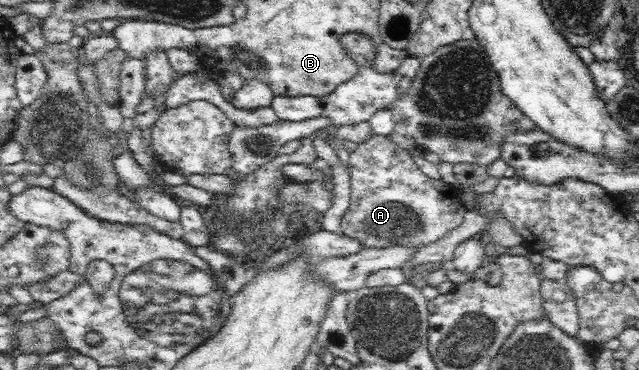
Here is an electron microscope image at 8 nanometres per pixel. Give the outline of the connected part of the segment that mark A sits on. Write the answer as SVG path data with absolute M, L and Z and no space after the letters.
M376 134L350 154L347 162L350 179L373 179L373 181L350 181L350 205L340 223L342 233L355 238L367 247L384 248L390 245L424 246L445 237L464 220L465 206L456 195L457 190L443 180L435 180L423 174L413 162L412 156L393 144L389 137Z

